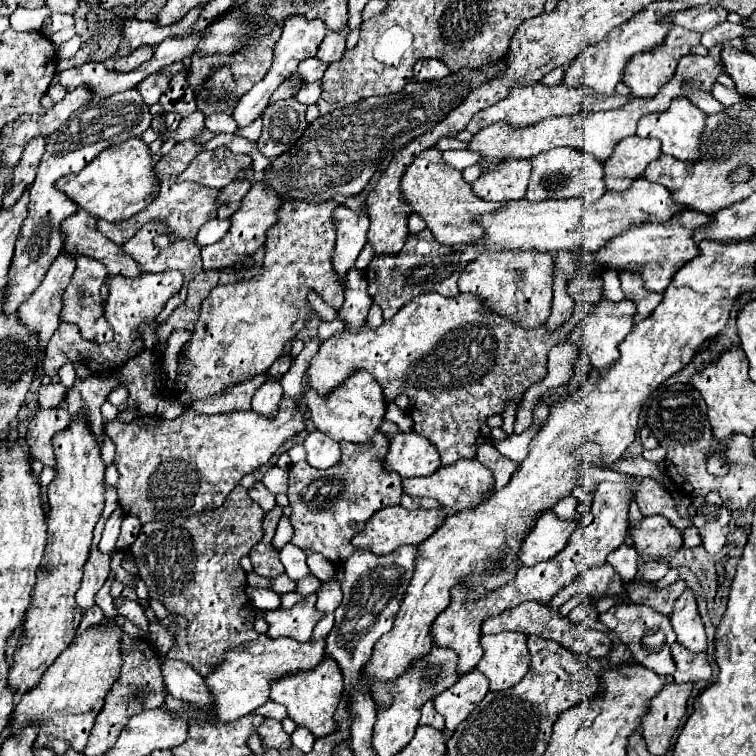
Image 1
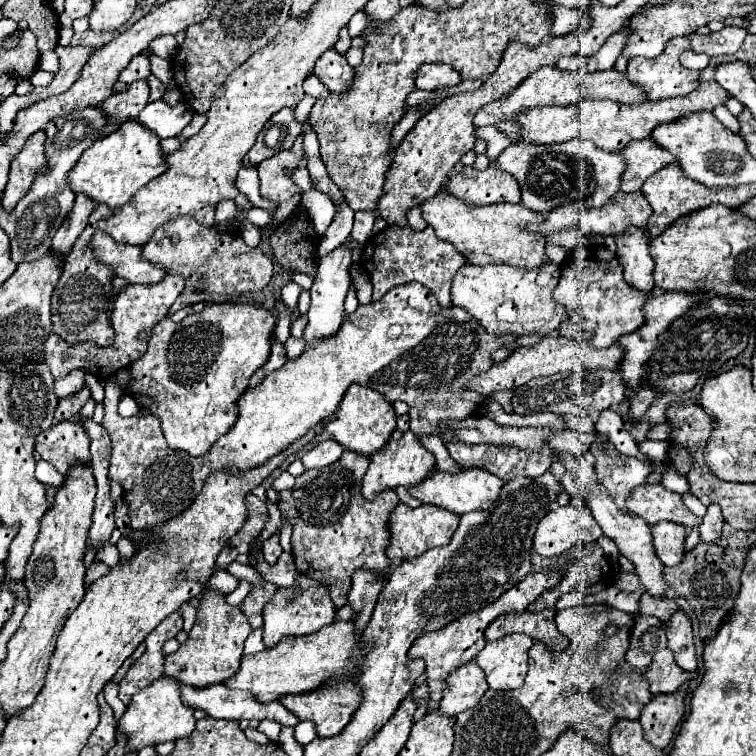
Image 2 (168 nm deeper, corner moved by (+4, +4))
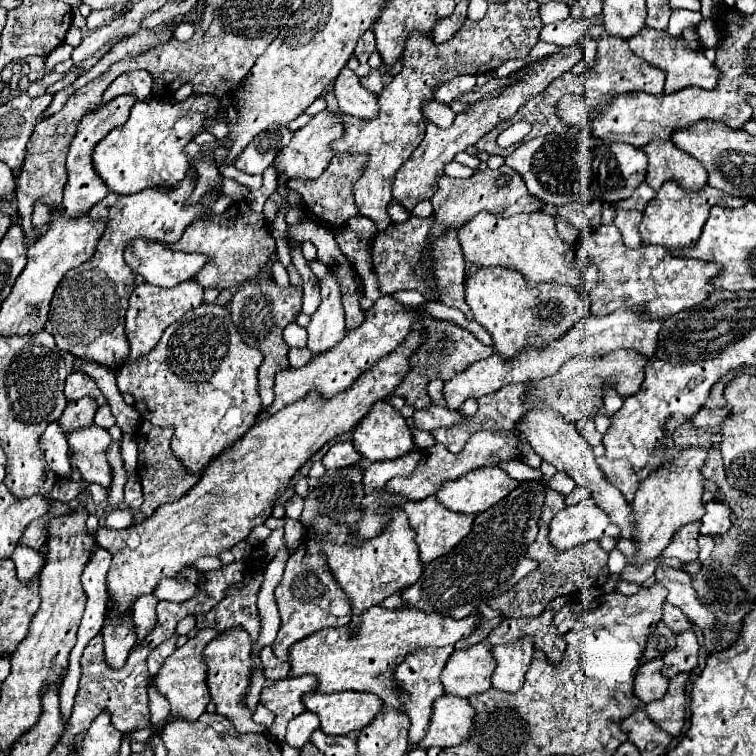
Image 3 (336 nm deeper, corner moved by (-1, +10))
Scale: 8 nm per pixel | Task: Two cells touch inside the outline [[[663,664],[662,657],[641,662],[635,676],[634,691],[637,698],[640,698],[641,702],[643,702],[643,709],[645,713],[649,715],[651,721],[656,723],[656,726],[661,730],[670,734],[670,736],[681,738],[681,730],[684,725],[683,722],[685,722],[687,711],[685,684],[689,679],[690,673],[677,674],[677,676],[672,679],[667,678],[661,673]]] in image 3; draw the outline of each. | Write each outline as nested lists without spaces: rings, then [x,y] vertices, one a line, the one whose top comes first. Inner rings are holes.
[[[662,657],[641,662],[635,676],[634,691],[643,704],[649,704],[665,696],[670,678],[661,673],[663,664]]]
[[[690,673],[677,674],[670,679],[663,698],[644,704],[643,707],[651,721],[672,737],[681,738],[687,711],[685,684],[689,676]]]

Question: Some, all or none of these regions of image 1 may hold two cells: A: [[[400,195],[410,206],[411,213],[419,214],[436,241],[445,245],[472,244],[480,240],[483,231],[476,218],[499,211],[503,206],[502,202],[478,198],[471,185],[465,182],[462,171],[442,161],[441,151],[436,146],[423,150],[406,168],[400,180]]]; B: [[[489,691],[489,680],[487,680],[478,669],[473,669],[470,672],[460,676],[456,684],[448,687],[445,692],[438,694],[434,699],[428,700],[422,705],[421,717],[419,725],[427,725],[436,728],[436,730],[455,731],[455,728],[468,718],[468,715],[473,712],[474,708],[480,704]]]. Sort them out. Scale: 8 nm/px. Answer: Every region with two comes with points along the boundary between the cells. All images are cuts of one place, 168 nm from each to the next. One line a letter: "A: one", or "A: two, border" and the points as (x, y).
A: one
B: two, border (433, 699), (432, 705), (443, 718), (445, 728)

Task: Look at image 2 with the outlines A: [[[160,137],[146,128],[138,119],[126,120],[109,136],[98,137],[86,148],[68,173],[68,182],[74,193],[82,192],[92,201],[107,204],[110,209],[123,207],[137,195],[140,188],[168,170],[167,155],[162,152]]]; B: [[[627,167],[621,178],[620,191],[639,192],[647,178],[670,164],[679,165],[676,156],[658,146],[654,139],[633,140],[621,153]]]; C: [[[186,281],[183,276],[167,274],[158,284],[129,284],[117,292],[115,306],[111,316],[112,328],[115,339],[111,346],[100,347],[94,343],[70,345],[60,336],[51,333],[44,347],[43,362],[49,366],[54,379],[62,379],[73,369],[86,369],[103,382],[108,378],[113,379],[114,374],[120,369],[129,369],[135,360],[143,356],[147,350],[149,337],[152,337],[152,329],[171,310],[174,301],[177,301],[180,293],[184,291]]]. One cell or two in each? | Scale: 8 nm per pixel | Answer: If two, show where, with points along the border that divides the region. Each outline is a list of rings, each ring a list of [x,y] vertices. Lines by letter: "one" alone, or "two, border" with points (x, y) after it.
A: one
B: one
C: one

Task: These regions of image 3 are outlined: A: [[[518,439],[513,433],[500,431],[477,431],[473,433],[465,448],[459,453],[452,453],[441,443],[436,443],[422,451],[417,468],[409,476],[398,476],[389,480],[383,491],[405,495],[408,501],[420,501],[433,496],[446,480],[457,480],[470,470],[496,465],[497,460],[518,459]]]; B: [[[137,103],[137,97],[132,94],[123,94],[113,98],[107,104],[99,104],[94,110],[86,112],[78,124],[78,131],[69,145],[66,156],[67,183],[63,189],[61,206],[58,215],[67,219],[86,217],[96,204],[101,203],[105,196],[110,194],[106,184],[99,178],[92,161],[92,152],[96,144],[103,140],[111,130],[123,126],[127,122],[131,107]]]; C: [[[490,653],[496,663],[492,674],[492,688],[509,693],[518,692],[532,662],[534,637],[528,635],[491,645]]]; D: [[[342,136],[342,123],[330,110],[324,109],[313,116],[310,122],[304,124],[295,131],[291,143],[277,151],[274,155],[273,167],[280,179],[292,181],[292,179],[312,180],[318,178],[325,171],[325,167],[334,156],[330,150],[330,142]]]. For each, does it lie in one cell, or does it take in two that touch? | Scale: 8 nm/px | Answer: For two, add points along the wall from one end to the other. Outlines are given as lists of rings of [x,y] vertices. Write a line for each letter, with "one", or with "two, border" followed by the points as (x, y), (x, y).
A: one
B: one
C: one
D: one

